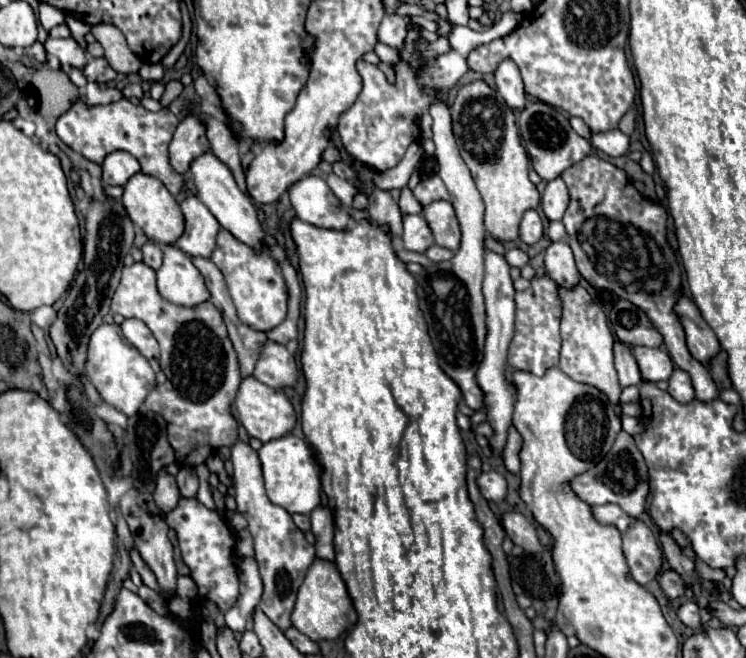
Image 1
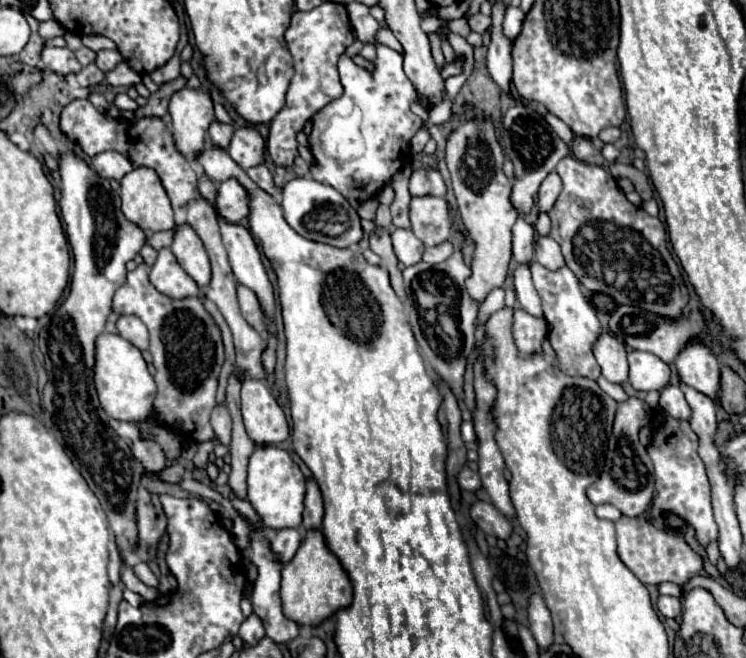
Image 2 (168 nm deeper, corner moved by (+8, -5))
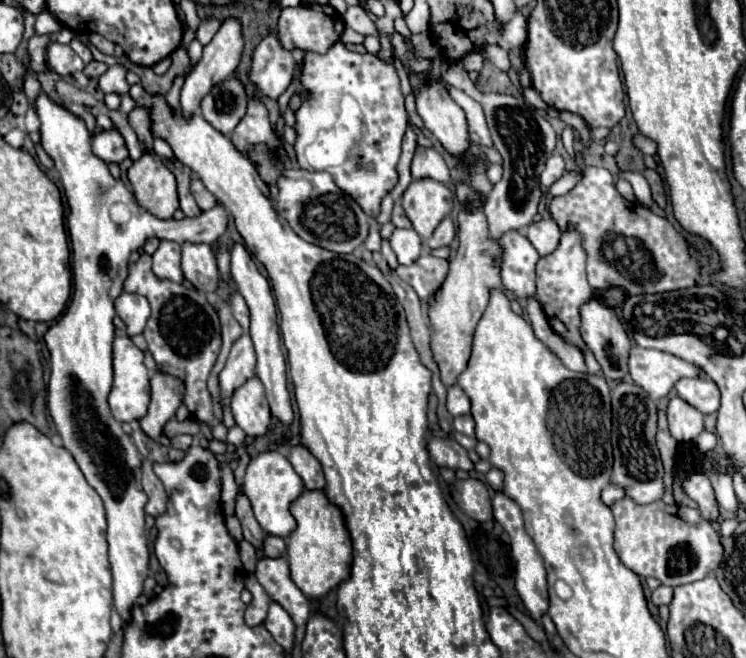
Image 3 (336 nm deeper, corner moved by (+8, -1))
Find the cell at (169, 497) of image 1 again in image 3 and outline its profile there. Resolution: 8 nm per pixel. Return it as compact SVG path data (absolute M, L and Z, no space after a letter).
M160 370L152 374L150 386L152 386L152 402L148 414L140 420L140 426L150 438L158 440L164 424L176 414L178 406L182 404L186 388L180 378L164 374Z

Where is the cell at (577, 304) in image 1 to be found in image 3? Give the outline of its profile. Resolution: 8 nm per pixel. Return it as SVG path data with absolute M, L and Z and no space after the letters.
M566 228L562 232L560 244L554 252L542 256L536 264L536 282L538 282L538 300L548 316L548 322L554 332L558 332L568 344L584 350L584 340L580 340L580 304L592 296L592 286L586 280L586 252L582 248L582 238L576 230Z

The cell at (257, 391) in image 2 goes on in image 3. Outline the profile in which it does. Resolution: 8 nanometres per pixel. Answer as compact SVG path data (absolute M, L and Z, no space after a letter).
M248 378L240 388L236 388L230 406L236 424L248 436L262 436L270 430L272 416L260 378Z

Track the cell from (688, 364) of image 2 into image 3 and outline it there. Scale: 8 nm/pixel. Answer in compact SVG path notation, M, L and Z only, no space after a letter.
M710 378L678 380L676 392L682 400L686 400L690 406L700 410L702 414L714 414L720 408L720 390L716 388L716 384L712 384Z

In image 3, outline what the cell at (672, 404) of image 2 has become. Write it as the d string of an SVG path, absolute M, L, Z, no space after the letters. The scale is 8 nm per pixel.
M676 396L668 404L668 426L678 442L690 442L704 430L704 414Z

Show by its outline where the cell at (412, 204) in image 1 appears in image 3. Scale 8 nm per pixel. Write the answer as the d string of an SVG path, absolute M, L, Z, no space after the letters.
M394 202L394 210L392 210L392 224L396 228L412 228L412 222L406 218L402 202Z

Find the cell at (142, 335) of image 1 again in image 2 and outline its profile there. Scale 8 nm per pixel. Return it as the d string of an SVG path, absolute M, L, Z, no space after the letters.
M120 316L116 322L118 334L138 350L148 350L148 330L136 316Z

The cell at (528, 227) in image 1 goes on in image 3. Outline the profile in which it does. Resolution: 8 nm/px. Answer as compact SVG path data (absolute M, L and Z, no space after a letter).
M506 232L500 238L500 280L502 288L514 294L518 300L536 298L534 266L540 258L530 240L520 232Z

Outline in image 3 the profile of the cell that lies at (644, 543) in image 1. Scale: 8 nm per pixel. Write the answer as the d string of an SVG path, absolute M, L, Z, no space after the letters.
M630 496L612 504L612 514L616 520L614 530L614 550L624 566L642 578L654 576L664 586L682 586L712 574L722 562L722 542L720 532L712 528L700 510L686 506L668 506L658 500L654 504L640 506Z

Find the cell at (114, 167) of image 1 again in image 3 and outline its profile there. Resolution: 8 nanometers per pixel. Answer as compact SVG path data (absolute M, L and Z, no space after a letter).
M112 128L112 130L102 130L92 136L92 152L100 156L104 162L122 162L128 158L128 148L122 138L122 134Z

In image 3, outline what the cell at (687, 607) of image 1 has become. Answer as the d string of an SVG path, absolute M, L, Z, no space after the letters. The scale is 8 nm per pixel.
M658 586L656 590L652 590L652 602L656 606L670 604L672 602L672 588L670 586Z

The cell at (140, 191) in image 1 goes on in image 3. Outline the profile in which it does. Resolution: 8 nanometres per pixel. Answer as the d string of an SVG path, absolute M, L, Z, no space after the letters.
M144 152L144 156L128 168L128 178L140 206L148 208L154 216L172 218L178 210L176 178L158 156Z

